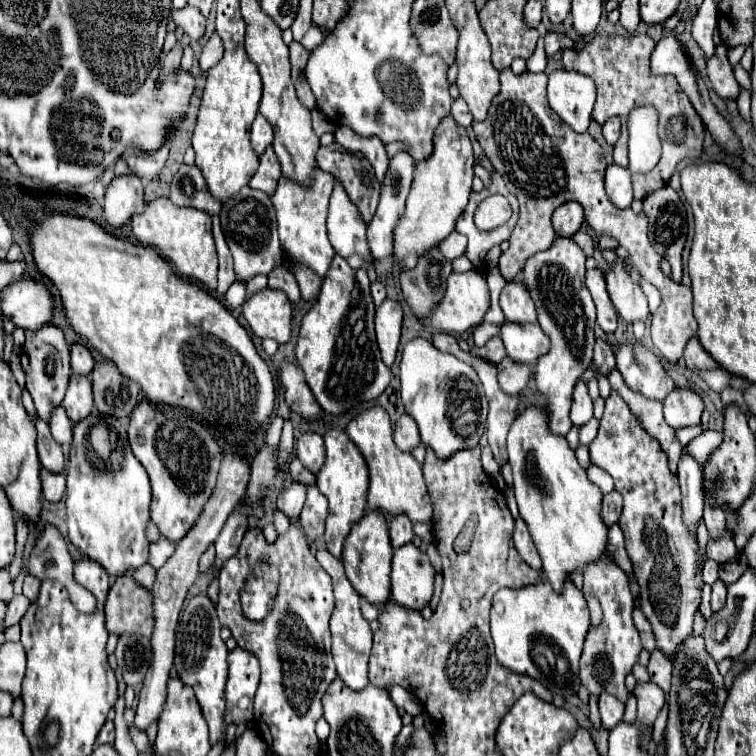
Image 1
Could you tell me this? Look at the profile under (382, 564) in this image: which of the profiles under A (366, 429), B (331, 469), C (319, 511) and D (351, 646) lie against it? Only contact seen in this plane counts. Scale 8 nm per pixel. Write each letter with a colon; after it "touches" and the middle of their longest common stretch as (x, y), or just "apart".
A: touches (380, 512)
B: touches (348, 534)
C: apart
D: touches (349, 580)

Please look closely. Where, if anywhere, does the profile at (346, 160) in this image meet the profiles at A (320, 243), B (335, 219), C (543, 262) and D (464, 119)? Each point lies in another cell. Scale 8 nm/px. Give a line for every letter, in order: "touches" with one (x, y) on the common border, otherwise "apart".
A: touches (327, 172)
B: touches (351, 201)
C: apart
D: apart

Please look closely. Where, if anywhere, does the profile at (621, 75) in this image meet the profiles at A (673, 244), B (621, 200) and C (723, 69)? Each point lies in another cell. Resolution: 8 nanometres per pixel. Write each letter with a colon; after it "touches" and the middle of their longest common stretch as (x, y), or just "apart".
A: touches (655, 190)
B: touches (632, 186)
C: apart

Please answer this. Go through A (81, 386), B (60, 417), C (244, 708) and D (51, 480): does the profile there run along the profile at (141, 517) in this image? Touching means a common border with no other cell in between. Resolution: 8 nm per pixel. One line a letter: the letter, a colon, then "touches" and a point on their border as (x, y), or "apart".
A: touches (85, 418)
B: touches (72, 433)
C: apart
D: touches (65, 487)

